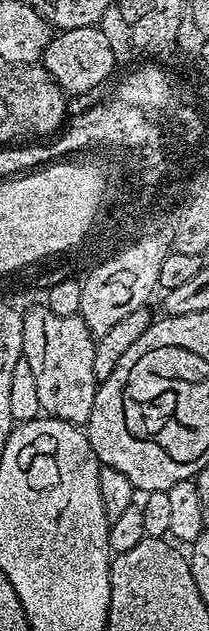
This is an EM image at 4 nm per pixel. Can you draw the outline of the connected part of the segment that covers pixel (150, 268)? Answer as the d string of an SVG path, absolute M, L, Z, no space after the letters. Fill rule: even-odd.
M153 233L146 235L136 243L125 246L107 256L82 281L82 302L79 316L87 324L93 336L105 334L126 315L143 308L146 302L159 288L158 276L162 271L162 262L170 252L167 236Z

